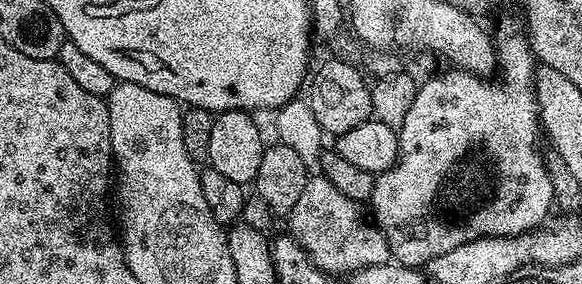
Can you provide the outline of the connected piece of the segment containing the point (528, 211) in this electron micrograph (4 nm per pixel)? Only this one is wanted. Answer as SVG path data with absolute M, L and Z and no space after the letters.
M505 18L495 30L495 45L497 47L497 65L499 75L501 74L501 86L497 82L489 82L488 77L469 74L466 70L449 68L446 74L437 74L424 83L418 85L415 100L411 100L411 109L407 112L407 131L409 139L402 141L399 146L397 163L376 175L373 180L373 191L368 200L371 207L371 218L375 225L383 232L383 236L389 245L390 255L400 265L414 268L424 267L435 256L443 256L443 252L451 252L451 248L459 248L459 244L467 244L471 240L480 238L506 238L516 234L525 234L528 230L538 229L546 221L549 209L553 210L555 203L553 199L553 184L549 178L546 159L537 147L537 141L542 141L543 131L537 105L537 87L535 85L535 55L529 44L527 30L521 26L515 18Z

